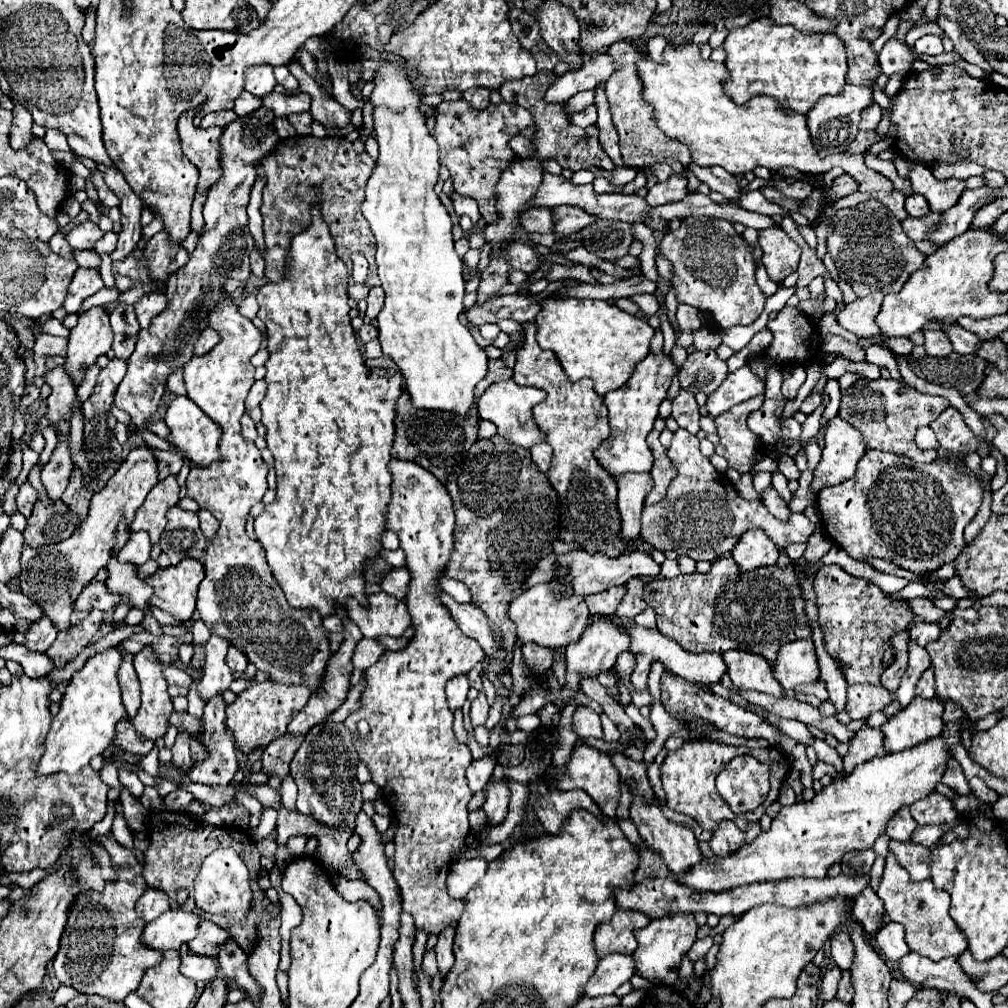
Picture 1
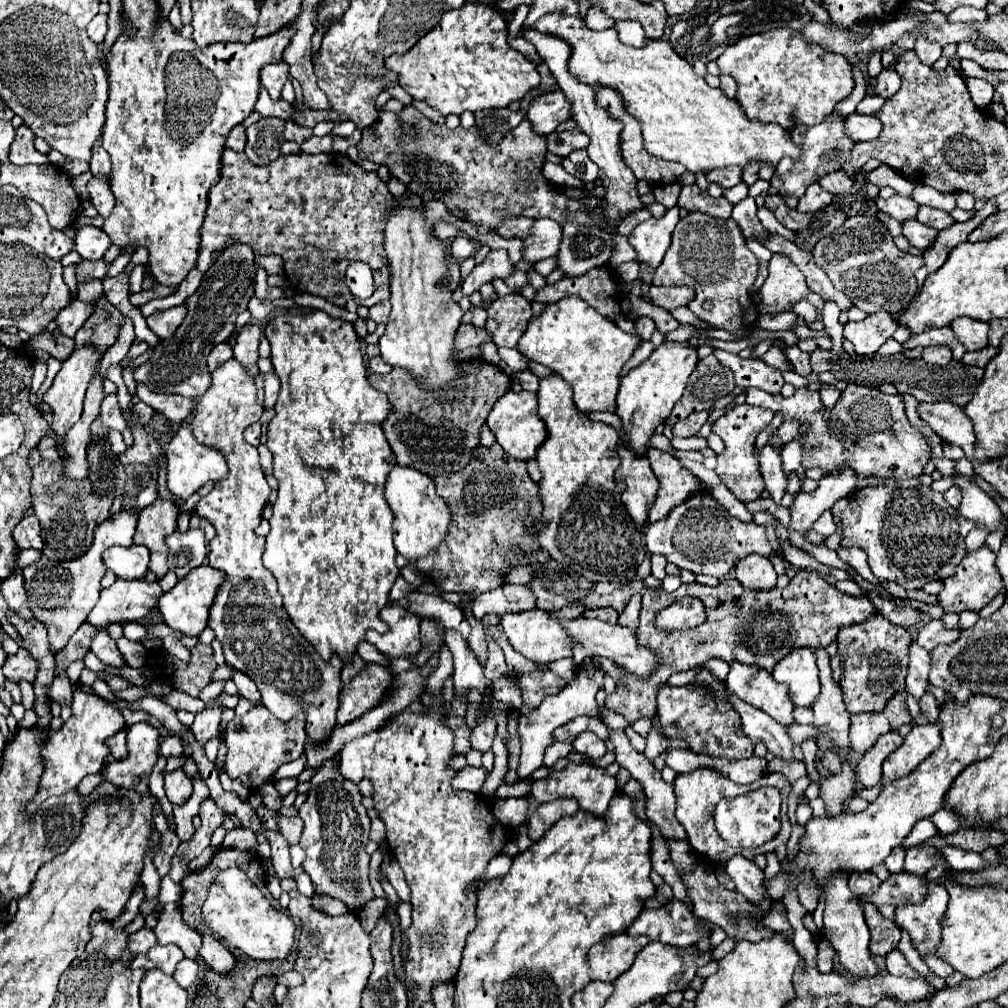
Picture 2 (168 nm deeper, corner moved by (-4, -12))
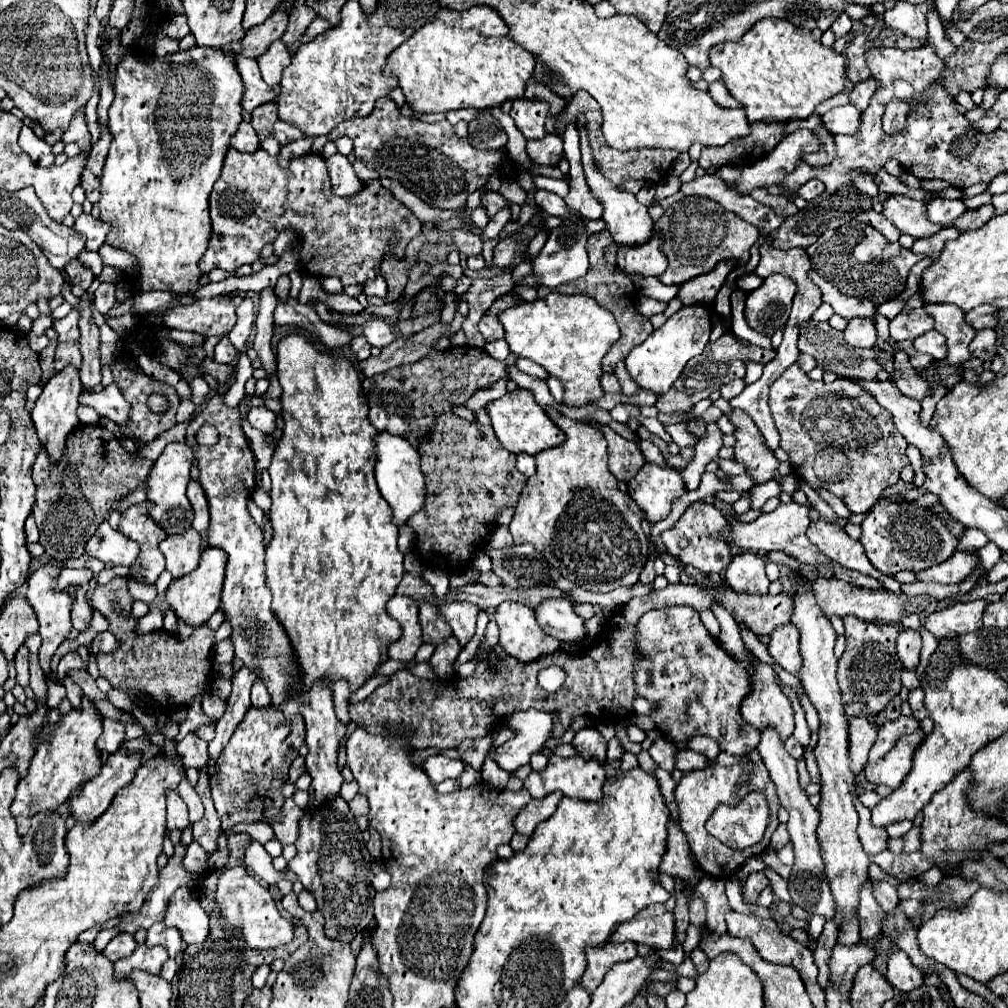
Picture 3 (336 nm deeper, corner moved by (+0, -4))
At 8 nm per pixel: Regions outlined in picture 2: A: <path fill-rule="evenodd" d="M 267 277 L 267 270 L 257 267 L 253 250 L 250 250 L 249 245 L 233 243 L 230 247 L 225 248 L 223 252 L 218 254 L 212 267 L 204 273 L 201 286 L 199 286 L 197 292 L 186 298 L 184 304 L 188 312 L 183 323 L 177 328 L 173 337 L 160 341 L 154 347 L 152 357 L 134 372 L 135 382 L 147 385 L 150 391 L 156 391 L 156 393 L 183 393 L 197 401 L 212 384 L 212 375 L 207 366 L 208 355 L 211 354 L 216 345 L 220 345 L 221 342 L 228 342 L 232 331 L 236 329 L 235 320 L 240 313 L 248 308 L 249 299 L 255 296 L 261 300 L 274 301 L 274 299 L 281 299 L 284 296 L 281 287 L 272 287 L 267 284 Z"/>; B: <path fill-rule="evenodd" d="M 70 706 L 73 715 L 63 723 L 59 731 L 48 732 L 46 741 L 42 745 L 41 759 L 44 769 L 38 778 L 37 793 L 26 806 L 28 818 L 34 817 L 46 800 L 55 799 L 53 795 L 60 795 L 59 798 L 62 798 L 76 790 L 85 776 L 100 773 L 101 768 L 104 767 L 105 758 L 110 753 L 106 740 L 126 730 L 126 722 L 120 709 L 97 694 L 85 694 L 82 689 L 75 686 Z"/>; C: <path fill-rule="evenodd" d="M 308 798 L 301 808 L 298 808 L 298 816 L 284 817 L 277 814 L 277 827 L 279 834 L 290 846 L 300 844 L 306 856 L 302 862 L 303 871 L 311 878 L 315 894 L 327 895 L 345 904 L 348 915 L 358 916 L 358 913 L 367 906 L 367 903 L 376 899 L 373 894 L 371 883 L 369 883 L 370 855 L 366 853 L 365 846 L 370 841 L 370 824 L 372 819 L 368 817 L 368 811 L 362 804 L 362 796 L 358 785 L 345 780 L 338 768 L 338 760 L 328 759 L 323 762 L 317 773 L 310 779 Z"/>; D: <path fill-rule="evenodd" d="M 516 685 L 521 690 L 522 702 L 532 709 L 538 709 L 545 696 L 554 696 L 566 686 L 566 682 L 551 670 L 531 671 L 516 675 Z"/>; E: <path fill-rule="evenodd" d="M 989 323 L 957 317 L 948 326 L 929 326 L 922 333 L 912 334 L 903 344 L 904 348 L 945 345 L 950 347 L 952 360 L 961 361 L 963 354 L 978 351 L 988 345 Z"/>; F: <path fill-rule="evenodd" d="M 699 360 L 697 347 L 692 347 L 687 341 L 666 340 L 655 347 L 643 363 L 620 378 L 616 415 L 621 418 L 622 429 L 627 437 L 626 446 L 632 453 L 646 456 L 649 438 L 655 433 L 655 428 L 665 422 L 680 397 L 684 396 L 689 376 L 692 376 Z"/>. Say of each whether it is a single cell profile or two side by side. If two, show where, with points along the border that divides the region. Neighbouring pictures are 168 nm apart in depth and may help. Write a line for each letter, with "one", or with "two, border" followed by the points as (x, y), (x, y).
A: two, border (257, 267), (254, 277), (254, 295)
B: one
C: two, border (298, 815), (302, 822), (299, 837), (300, 843)
D: one
E: two, border (949, 326), (955, 339), (965, 351)
F: one

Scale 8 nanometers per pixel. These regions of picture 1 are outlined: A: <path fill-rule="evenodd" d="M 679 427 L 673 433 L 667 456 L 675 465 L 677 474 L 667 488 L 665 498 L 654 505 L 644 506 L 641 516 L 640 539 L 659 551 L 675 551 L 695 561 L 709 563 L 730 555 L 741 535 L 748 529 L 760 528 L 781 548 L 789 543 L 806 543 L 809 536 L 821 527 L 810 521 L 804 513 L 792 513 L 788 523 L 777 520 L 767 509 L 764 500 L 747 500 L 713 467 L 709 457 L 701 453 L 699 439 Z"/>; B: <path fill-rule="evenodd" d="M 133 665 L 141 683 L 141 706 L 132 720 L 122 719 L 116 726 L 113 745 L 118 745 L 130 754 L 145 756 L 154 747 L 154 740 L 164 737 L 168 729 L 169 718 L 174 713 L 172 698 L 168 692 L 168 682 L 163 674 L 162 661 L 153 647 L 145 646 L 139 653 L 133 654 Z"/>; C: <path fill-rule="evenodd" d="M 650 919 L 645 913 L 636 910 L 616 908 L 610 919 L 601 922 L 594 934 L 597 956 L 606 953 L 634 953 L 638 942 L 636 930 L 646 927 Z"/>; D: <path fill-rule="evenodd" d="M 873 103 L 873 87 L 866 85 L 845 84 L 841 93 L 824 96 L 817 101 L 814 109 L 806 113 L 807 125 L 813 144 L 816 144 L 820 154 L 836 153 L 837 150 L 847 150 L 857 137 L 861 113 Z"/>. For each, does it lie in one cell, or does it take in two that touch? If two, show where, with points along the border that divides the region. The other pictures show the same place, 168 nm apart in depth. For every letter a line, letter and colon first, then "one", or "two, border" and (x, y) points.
A: one
B: two, border (131, 720), (130, 722), (139, 733), (153, 740)
C: one
D: one

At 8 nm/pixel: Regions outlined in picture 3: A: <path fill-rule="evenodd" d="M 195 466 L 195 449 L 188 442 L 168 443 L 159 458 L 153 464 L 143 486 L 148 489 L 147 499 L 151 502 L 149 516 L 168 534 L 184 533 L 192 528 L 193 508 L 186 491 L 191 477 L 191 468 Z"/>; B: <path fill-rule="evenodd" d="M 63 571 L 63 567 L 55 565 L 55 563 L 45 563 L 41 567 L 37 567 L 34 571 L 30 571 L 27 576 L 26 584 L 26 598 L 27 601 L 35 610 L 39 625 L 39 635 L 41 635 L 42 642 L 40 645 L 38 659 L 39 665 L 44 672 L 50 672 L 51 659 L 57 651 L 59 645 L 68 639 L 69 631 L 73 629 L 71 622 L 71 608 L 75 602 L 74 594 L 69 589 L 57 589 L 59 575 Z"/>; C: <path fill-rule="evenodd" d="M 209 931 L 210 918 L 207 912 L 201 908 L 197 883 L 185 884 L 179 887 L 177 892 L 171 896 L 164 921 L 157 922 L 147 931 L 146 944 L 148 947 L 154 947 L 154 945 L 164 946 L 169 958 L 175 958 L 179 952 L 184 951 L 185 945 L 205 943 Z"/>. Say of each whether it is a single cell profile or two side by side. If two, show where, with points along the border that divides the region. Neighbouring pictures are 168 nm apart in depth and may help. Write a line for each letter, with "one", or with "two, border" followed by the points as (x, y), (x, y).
A: one
B: one
C: two, border (164, 919), (167, 925), (172, 925), (180, 933), (185, 944)

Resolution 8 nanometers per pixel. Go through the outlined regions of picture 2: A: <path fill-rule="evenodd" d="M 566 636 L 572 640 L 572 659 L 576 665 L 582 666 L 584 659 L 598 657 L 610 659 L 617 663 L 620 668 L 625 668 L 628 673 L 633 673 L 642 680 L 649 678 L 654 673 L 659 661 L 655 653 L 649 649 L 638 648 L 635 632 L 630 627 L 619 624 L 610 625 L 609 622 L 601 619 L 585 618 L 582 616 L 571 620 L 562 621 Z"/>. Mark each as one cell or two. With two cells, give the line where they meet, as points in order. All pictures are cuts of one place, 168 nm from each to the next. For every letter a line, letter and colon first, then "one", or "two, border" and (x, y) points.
A: one

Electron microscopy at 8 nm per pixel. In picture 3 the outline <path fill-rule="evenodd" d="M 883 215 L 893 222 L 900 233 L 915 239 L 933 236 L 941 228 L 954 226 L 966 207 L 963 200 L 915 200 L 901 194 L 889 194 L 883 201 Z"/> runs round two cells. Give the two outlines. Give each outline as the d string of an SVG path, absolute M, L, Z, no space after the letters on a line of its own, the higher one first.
M889 194L883 201L883 215L893 222L900 233L915 239L933 236L941 229L926 219L926 202L901 194Z
M931 197L926 201L926 219L941 225L942 228L954 226L954 221L961 218L966 207L963 200L945 200Z

